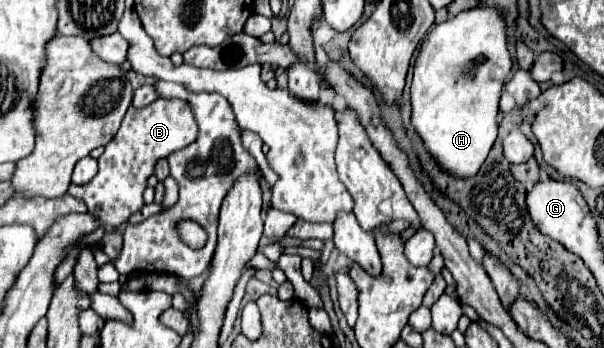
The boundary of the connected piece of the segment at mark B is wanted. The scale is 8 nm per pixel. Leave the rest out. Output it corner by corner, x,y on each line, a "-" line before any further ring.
157,100
141,110
131,106
121,122
121,128
105,146
105,152
99,158
99,172
95,178
77,190
71,186
69,194
83,200
89,208
89,214
103,222
107,228
121,226
133,212
143,206
143,190
147,188
147,178
153,174
155,162
179,148
185,148
195,138
197,122
187,102

